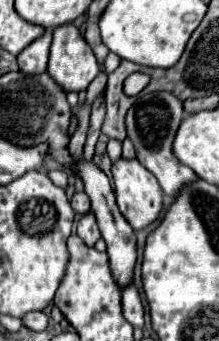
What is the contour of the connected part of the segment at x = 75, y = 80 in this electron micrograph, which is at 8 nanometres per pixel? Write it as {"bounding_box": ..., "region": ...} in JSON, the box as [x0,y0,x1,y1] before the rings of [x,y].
{"bounding_box":[47,23,97,93],"region":[[[67,23],[53,29],[47,73],[57,85],[61,85],[63,91],[77,93],[85,91],[89,83],[97,77],[97,59],[81,33],[75,29],[75,25]]]}

